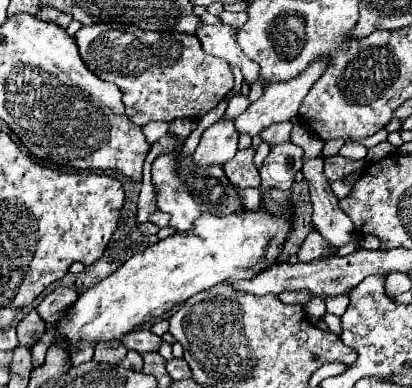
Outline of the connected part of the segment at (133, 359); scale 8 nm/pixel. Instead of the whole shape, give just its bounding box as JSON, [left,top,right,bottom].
[119,351,143,371]

